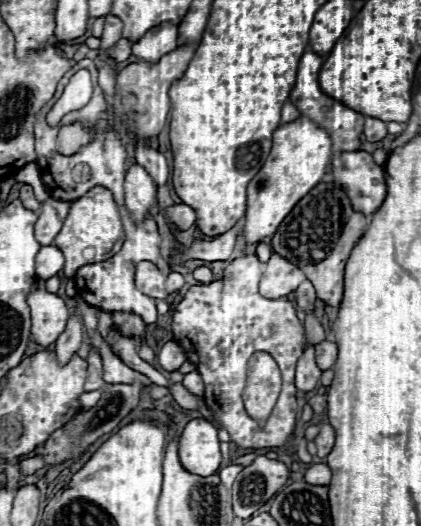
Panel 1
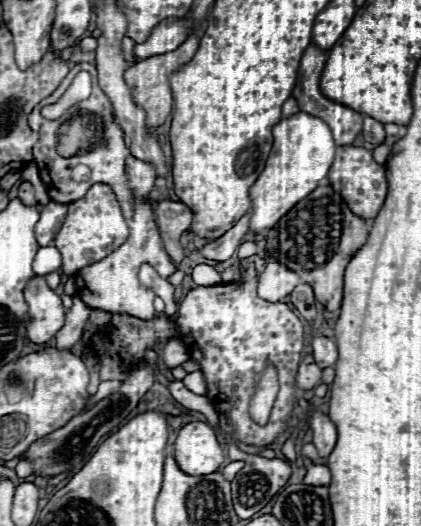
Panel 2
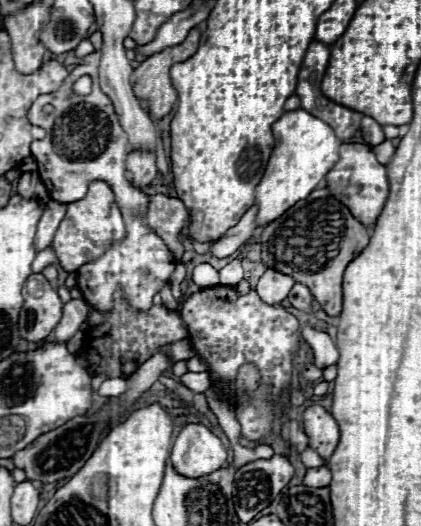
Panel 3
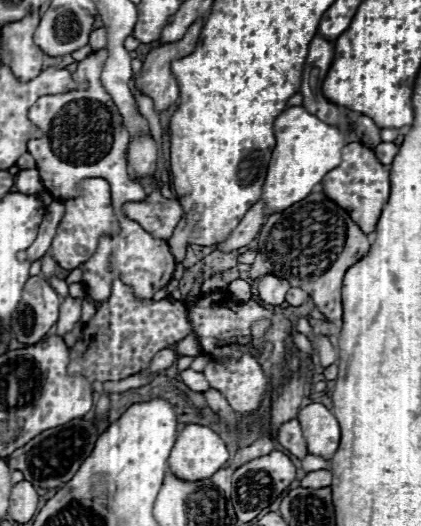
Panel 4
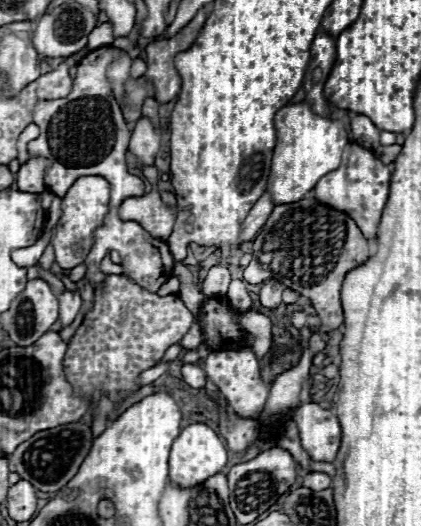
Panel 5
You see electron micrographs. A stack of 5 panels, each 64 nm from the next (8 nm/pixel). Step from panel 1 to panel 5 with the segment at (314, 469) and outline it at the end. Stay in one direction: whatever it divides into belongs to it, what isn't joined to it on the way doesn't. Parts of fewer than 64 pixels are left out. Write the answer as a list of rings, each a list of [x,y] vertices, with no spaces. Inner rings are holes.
[[[310,472],[304,478],[304,486],[310,490],[326,490],[326,488],[330,488],[330,484],[332,484],[332,480],[324,472]]]

